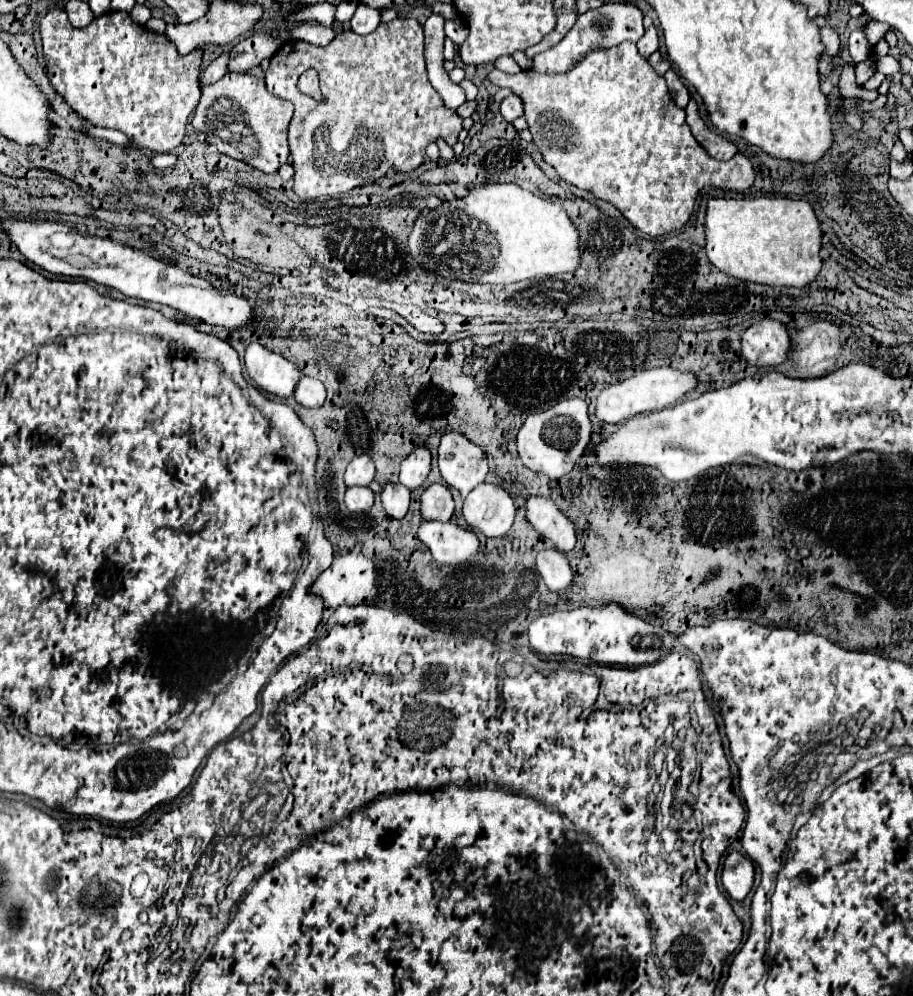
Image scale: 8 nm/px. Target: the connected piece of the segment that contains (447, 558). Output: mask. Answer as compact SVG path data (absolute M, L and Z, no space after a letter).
M422 521L418 537L430 549L436 561L448 563L452 567L470 563L480 553L478 535L472 529L464 529L450 521Z

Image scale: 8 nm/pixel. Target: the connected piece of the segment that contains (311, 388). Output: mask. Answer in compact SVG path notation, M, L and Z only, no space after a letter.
M304 375L304 377L300 377L300 381L296 385L294 399L304 407L318 407L326 399L326 389L324 389L322 381Z

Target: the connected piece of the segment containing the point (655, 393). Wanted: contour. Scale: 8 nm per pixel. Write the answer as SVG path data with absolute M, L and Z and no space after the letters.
M672 367L638 371L630 379L614 383L600 393L600 397L596 401L596 415L598 415L598 419L602 419L606 423L620 423L620 421L624 421L632 415L640 415L644 411L658 411L658 409L676 405L688 393L698 389L698 385L700 385L700 379L692 371L678 371Z

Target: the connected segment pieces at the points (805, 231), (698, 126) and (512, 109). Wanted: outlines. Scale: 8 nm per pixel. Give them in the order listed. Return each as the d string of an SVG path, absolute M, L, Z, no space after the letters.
M714 197L714 199L708 199L704 231L706 231L706 253L710 263L718 267L722 273L742 281L766 283L766 285L778 285L778 287L782 285L804 287L806 283L816 279L822 267L822 259L818 255L822 229L814 215L812 205L802 199L772 199L772 197L716 199Z
M690 99L690 103L686 105L686 123L690 125L696 141L708 151L710 157L720 159L720 161L730 161L738 153L738 149L732 141L728 141L724 135L712 131L706 125L706 121L698 113L698 105L694 99Z
M510 95L506 97L502 103L500 103L500 113L506 121L514 121L518 117L524 115L524 105L522 105L522 99L516 97L516 95Z

